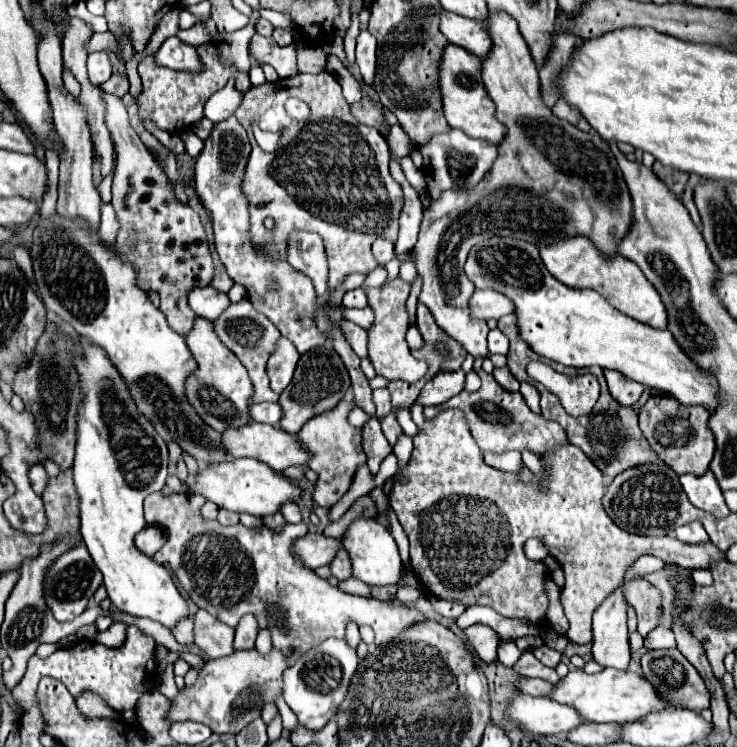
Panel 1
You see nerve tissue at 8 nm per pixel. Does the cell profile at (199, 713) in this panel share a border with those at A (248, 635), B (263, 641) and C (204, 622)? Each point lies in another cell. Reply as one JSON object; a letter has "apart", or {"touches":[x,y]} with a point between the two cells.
{"A":{"touches":[245,650]},"B":{"touches":[262,654]},"C":{"touches":[221,656]}}

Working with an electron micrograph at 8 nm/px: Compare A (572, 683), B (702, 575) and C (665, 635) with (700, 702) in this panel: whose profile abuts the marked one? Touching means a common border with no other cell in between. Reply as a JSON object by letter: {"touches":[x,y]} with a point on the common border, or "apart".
{"A":{"touches":[654,688]},"B":"apart","C":{"touches":[659,649]}}

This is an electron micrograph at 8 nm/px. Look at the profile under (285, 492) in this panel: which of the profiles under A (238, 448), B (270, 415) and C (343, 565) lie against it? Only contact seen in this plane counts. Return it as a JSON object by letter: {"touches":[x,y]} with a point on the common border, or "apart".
{"A":{"touches":[258,461]},"B":"apart","C":"apart"}

